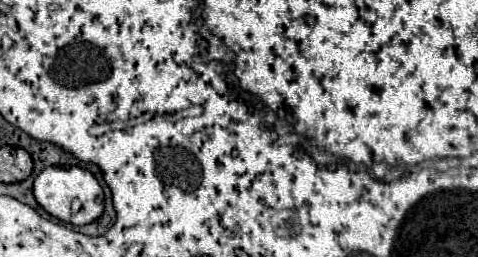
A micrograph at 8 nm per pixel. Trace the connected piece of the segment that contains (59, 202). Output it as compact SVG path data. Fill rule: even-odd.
M46 167L34 179L34 197L52 217L58 217L58 219L62 219L66 223L72 223L72 225L92 223L104 211L104 189L100 187L98 179L88 169L82 169L82 167L68 167L68 169L64 169L64 167ZM74 199L82 201L82 209L78 213L72 213L72 209L70 209Z

